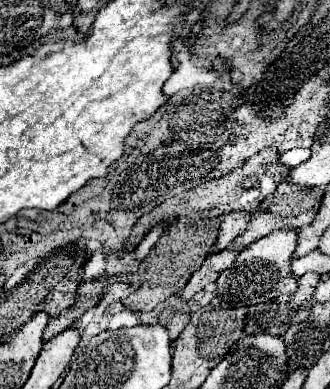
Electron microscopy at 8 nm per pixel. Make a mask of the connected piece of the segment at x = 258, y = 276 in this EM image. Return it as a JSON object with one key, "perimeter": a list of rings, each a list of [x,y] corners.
{"perimeter":[[[276,231],[250,243],[242,253],[238,253],[234,265],[226,269],[216,281],[216,295],[220,301],[226,301],[234,307],[250,307],[296,291],[296,277],[288,271],[288,263],[296,247],[296,235],[298,231]]]}

